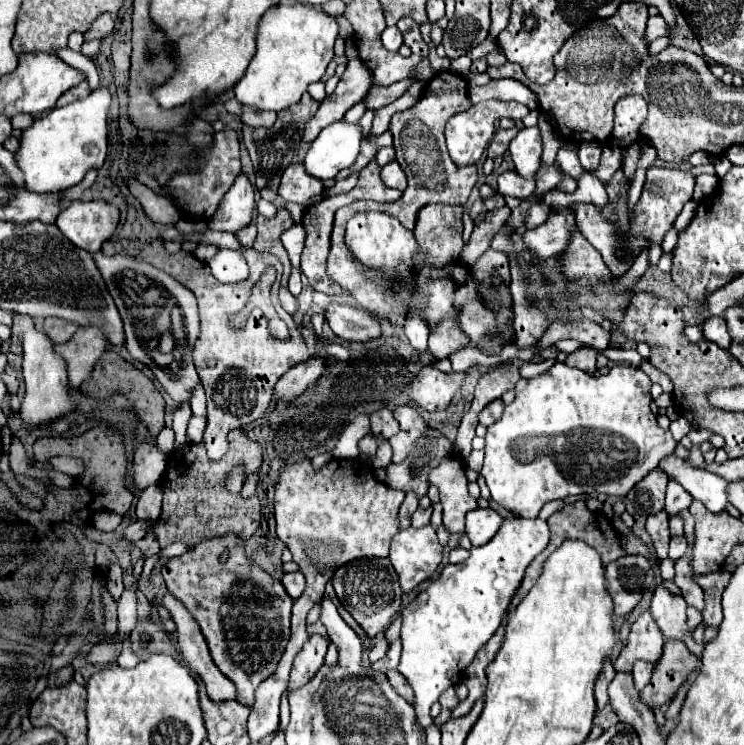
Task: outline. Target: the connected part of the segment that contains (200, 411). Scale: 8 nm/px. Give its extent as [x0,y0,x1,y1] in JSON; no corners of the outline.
[190,385,206,419]

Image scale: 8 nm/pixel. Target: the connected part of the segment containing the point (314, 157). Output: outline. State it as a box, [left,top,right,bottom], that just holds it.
[302,121,362,181]

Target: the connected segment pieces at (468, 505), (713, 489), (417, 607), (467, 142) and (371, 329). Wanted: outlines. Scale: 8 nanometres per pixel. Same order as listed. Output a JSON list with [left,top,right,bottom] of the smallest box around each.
[[430,455,478,533],[658,455,728,513],[398,519,548,727],[446,99,524,167],[326,303,380,341]]

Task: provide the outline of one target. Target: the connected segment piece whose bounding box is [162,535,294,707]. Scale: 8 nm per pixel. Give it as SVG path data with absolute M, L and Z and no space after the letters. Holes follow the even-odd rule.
M236 535L208 539L206 543L198 543L198 547L194 547L190 553L168 559L162 565L162 575L170 593L180 599L198 619L216 667L236 685L236 701L250 707L254 703L254 689L276 671L276 665L286 649L290 639L290 609L294 599L284 591L278 579L270 577L262 567L248 563L244 555L244 539L238 539ZM224 551L228 553L228 559L220 563L218 557Z

